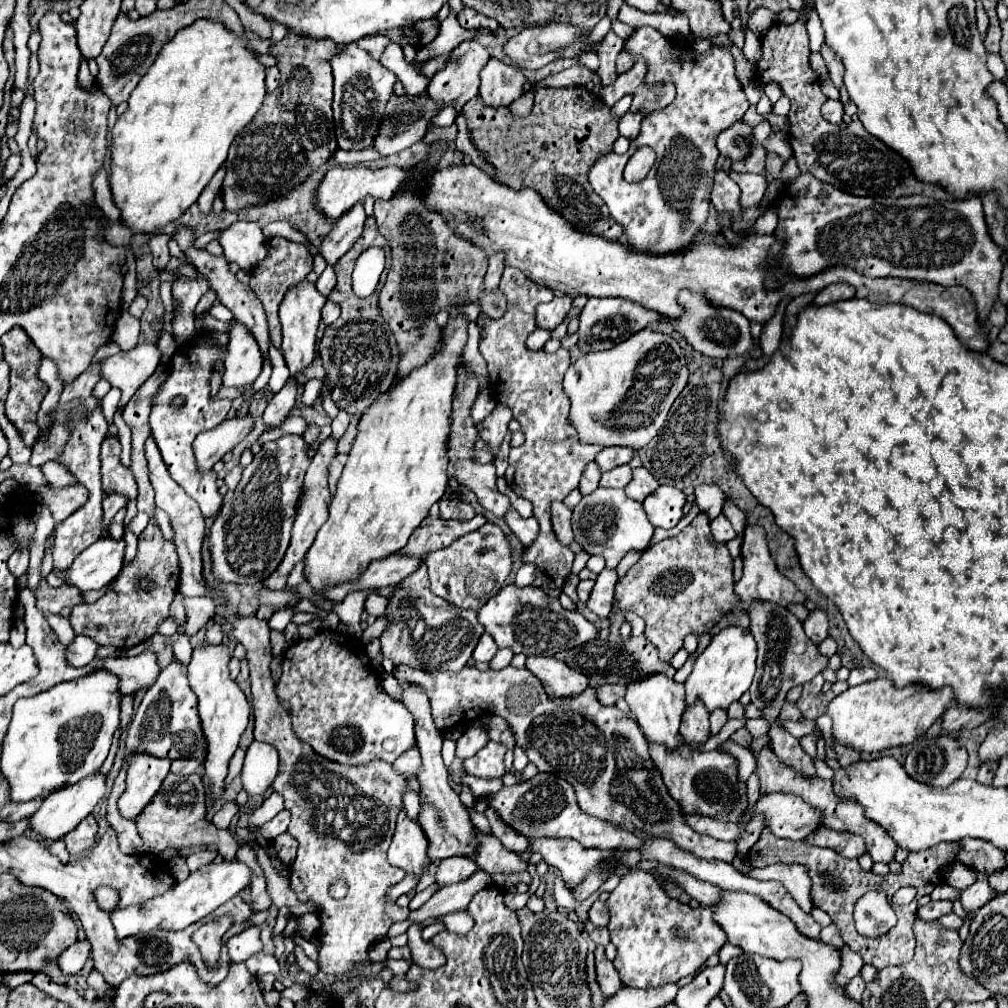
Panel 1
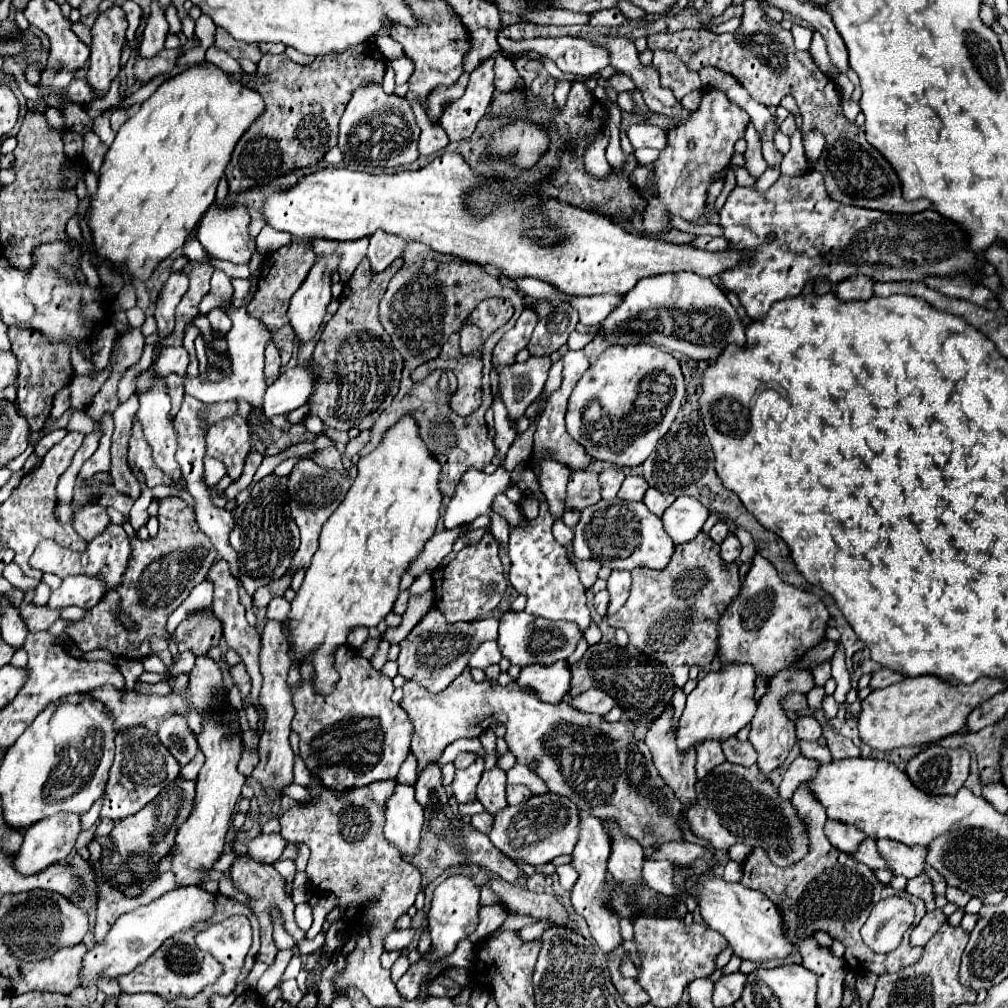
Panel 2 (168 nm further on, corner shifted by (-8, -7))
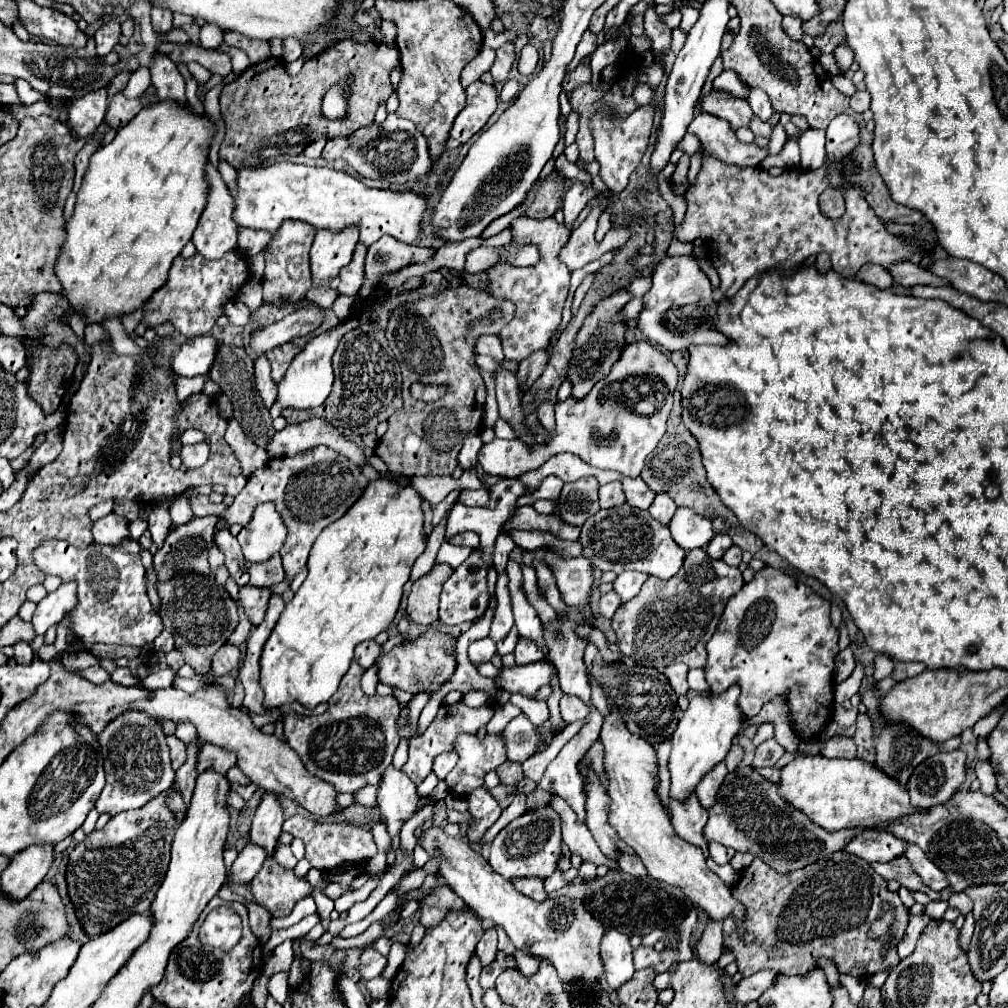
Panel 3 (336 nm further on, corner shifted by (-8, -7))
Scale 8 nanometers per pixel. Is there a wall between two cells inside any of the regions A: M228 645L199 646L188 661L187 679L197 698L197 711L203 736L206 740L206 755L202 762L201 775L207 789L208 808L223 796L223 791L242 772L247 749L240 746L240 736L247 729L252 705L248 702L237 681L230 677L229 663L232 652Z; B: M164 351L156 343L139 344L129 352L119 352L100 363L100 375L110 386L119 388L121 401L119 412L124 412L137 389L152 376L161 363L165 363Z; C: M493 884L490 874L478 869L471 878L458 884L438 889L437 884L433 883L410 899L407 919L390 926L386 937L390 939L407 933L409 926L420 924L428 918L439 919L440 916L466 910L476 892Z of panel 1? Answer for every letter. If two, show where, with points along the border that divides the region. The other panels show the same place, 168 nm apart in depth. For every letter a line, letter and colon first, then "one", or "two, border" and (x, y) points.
A: two, border (239, 744), (230, 757), (227, 766), (226, 785)
B: one
C: two, border (439, 889), (417, 909), (413, 909), (410, 912)

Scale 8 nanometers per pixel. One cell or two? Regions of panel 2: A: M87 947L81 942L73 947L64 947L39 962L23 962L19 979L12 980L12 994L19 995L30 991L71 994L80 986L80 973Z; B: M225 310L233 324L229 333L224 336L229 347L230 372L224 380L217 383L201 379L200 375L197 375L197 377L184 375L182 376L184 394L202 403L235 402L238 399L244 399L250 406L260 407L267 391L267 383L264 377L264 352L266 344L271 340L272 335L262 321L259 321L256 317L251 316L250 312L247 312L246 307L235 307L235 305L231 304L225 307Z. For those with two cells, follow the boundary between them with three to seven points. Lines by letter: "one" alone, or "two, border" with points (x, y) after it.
A: one
B: one

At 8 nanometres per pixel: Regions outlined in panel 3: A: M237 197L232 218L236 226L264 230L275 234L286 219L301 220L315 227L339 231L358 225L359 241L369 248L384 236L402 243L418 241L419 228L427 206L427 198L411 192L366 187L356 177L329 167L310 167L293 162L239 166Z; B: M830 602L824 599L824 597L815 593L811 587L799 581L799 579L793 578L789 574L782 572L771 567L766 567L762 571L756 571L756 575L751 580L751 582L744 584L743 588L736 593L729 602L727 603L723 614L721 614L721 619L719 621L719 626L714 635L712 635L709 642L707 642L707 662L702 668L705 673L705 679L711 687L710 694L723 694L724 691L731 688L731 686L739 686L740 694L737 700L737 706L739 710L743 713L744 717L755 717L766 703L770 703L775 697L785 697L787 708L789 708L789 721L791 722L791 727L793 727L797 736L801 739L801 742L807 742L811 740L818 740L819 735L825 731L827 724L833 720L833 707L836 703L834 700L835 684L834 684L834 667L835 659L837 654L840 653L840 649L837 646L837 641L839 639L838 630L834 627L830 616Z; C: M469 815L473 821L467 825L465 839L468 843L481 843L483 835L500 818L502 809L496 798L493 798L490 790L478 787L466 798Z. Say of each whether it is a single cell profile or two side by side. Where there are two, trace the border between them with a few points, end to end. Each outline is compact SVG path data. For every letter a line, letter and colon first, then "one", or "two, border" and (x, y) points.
A: one
B: one
C: one

